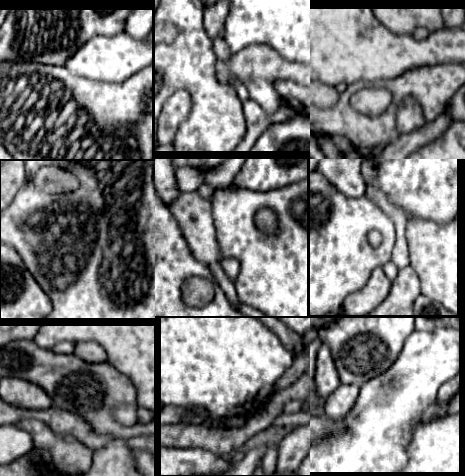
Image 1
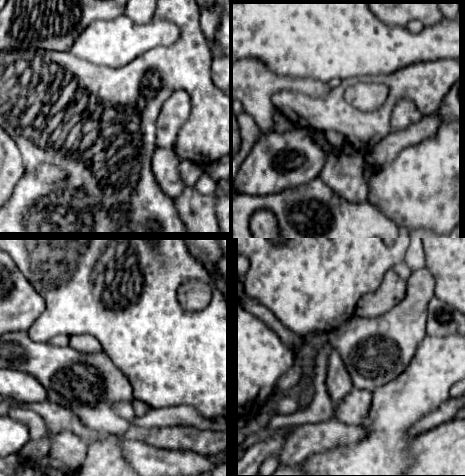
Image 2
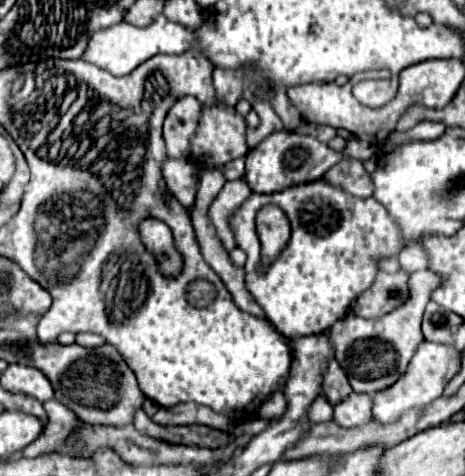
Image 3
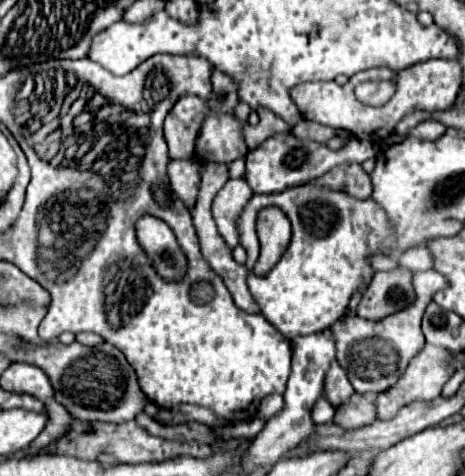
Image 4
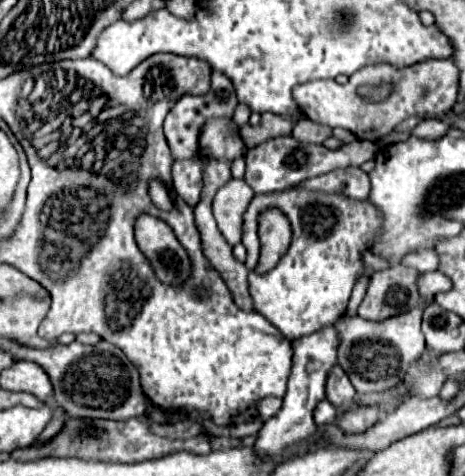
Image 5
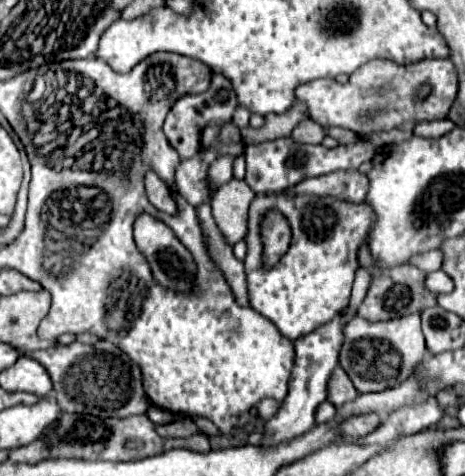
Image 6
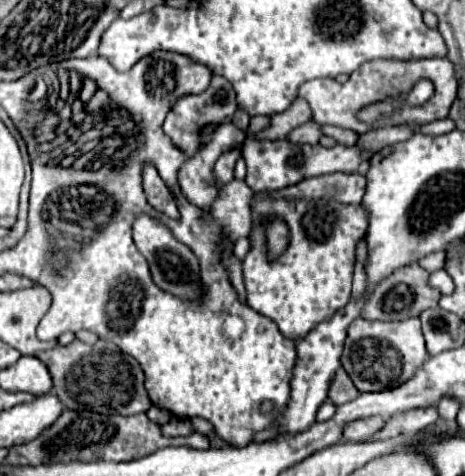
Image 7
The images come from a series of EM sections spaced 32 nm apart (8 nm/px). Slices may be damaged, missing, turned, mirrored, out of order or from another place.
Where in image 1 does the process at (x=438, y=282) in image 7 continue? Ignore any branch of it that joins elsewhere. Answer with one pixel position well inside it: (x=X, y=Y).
(x=363, y=347)

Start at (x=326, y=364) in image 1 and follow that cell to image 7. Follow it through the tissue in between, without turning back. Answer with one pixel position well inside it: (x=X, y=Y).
(x=343, y=390)

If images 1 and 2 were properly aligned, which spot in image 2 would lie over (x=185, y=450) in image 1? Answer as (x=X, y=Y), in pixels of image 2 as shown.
(x=172, y=453)

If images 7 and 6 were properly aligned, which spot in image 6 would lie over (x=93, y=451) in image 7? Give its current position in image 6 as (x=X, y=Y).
(x=93, y=451)

